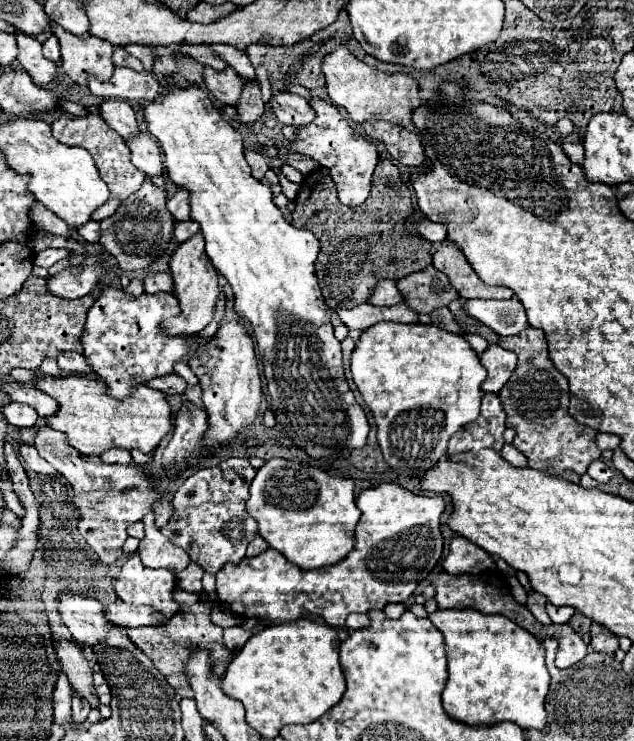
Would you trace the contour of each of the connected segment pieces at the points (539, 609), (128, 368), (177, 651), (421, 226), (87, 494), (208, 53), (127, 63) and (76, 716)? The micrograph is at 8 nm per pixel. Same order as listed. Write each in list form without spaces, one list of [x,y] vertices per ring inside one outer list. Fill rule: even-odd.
[[[531,591],[531,593],[529,593],[529,599],[527,599],[527,609],[535,615],[535,619],[537,619],[541,625],[551,625],[551,619],[549,619],[549,615],[547,615],[547,611],[545,611],[545,603],[547,603],[547,599],[545,599],[543,595]]]
[[[103,287],[99,299],[87,313],[83,331],[83,357],[93,373],[103,379],[107,393],[123,399],[135,385],[173,373],[175,361],[189,361],[197,351],[189,351],[191,337],[171,337],[161,331],[163,317],[179,313],[179,301],[173,293],[127,295],[123,289]]]
[[[197,603],[193,609],[189,611],[179,611],[167,625],[163,627],[135,627],[135,629],[127,629],[129,639],[155,663],[155,667],[165,675],[167,683],[175,689],[177,697],[193,697],[189,681],[183,673],[187,659],[191,657],[191,649],[203,647],[207,651],[211,651],[213,663],[217,661],[229,661],[231,659],[231,651],[225,647],[223,643],[223,629],[219,629],[213,621],[211,621],[211,611],[209,607],[203,607],[205,603]]]
[[[421,219],[421,221],[415,221],[415,229],[423,239],[427,239],[431,243],[435,243],[435,241],[443,243],[447,239],[447,229],[441,223],[431,223],[427,219]]]
[[[41,427],[37,435],[37,451],[49,461],[71,485],[75,491],[75,507],[81,517],[77,523],[79,533],[89,543],[89,547],[99,555],[99,561],[105,565],[115,563],[123,551],[123,543],[127,539],[127,525],[141,521],[147,515],[159,497],[155,489],[151,489],[151,477],[145,475],[139,465],[95,465],[81,459],[81,455],[67,443],[67,437],[51,427]],[[115,507],[115,511],[111,511]]]
[[[179,45],[179,51],[213,69],[225,69],[227,63],[211,49],[211,45]]]
[[[123,47],[113,49],[113,63],[117,67],[129,67],[129,69],[135,69],[135,71],[143,71],[141,61],[137,57],[131,57]]]
[[[73,693],[73,721],[75,723],[87,721],[89,711],[91,711],[91,705],[87,701],[83,701],[83,697],[79,697],[77,693]]]

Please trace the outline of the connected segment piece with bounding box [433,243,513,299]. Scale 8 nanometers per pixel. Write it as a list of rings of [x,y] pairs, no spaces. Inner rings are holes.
[[[443,243],[435,251],[433,267],[449,277],[453,289],[457,289],[461,299],[475,299],[475,297],[479,297],[479,299],[511,299],[513,297],[511,289],[507,289],[507,287],[485,285],[477,277],[477,273],[473,271],[473,267],[465,259],[465,255],[453,243]]]

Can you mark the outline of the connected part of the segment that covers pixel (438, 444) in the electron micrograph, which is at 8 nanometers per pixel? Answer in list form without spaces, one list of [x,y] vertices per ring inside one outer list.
[[[377,323],[361,333],[351,355],[351,375],[371,409],[377,423],[377,441],[383,457],[399,475],[419,475],[431,469],[437,461],[447,455],[447,441],[467,423],[479,417],[479,405],[483,399],[481,383],[487,377],[477,353],[467,345],[465,337],[449,333],[439,325],[423,323]]]

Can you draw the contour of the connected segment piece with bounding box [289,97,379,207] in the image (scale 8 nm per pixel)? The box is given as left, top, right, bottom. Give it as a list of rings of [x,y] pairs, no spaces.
[[[313,97],[309,103],[315,111],[315,119],[309,125],[297,129],[297,141],[291,141],[289,149],[305,157],[311,157],[321,167],[329,169],[329,175],[337,185],[341,203],[345,203],[347,207],[361,205],[369,197],[371,175],[379,161],[377,145],[367,137],[363,137],[333,103],[319,97]]]

